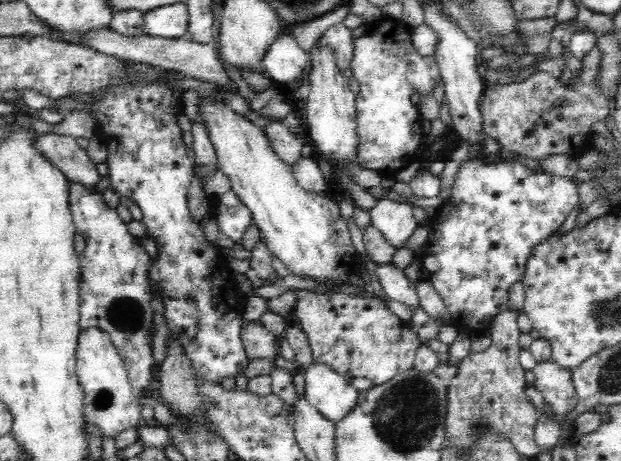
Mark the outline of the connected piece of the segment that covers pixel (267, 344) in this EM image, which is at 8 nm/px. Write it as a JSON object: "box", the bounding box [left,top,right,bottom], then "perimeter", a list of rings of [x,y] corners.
{"box":[241,320,278,370],"perimeter":[[[244,320],[243,325],[241,339],[249,360],[268,359],[272,363],[272,370],[277,369],[278,367],[275,364],[278,355],[276,336],[268,332],[261,321]]]}

